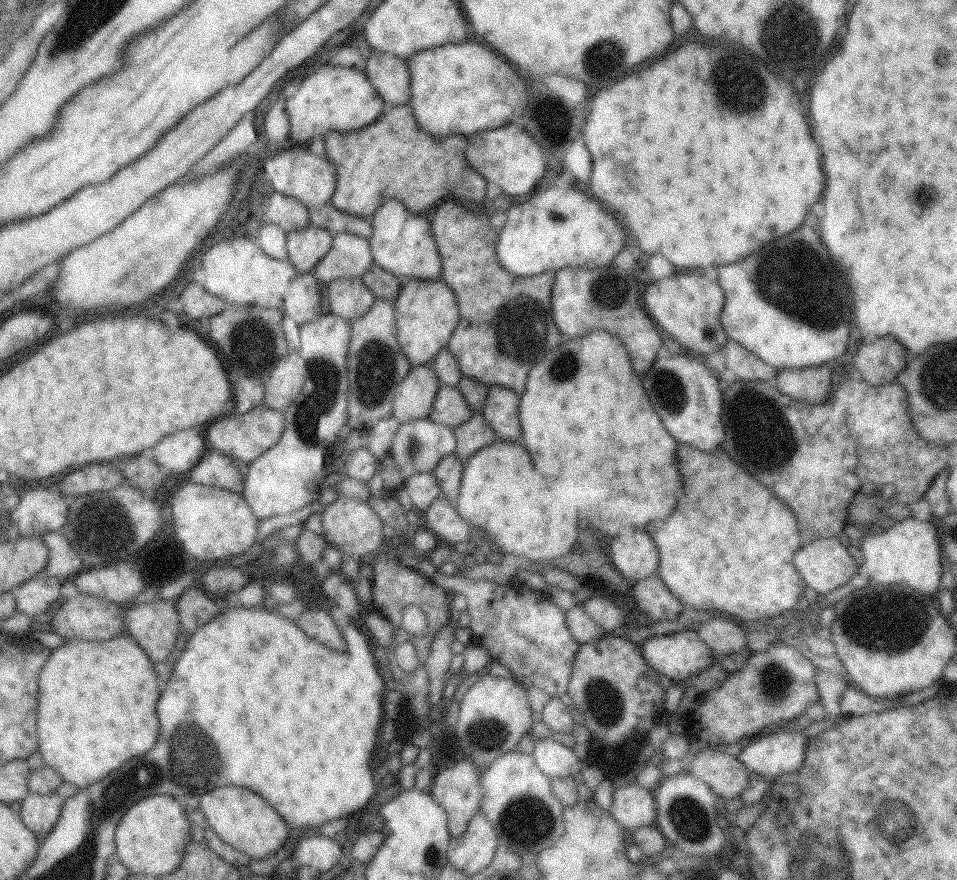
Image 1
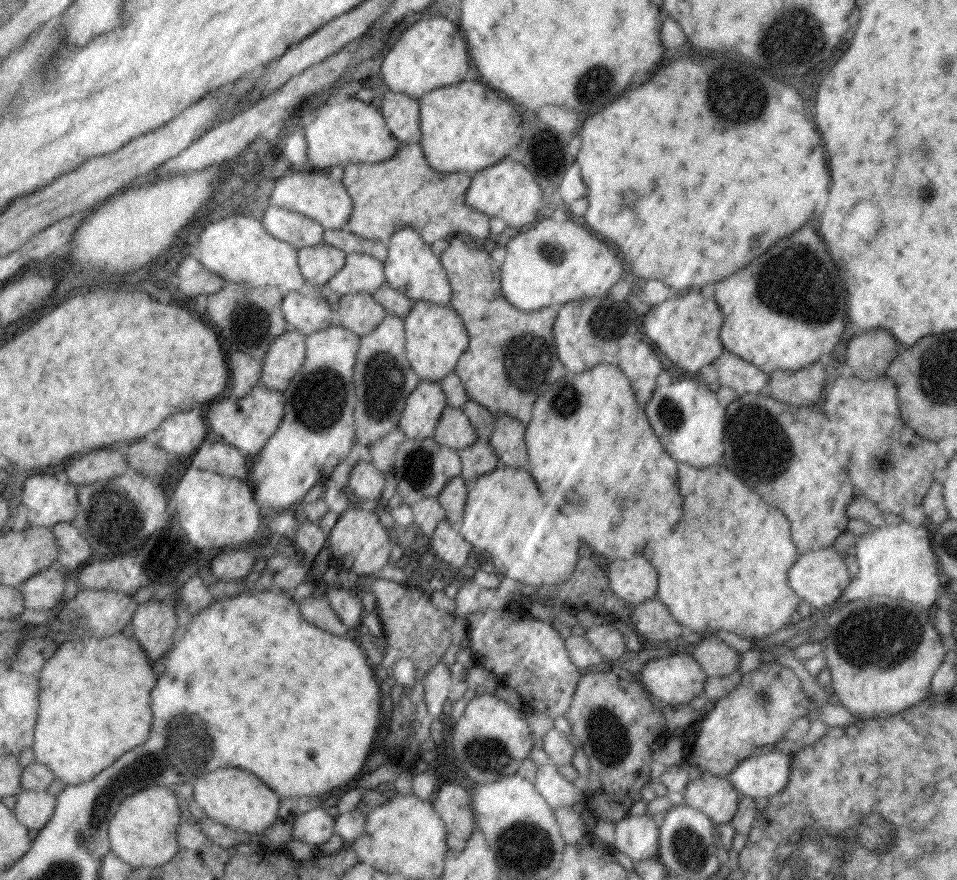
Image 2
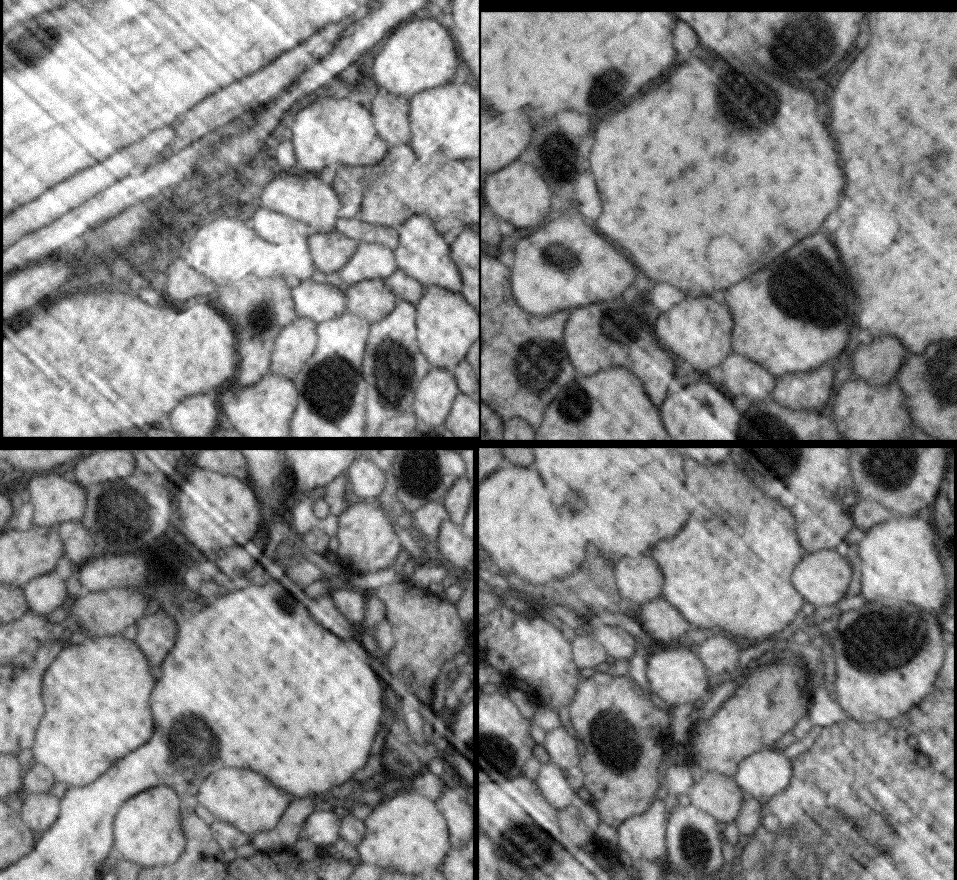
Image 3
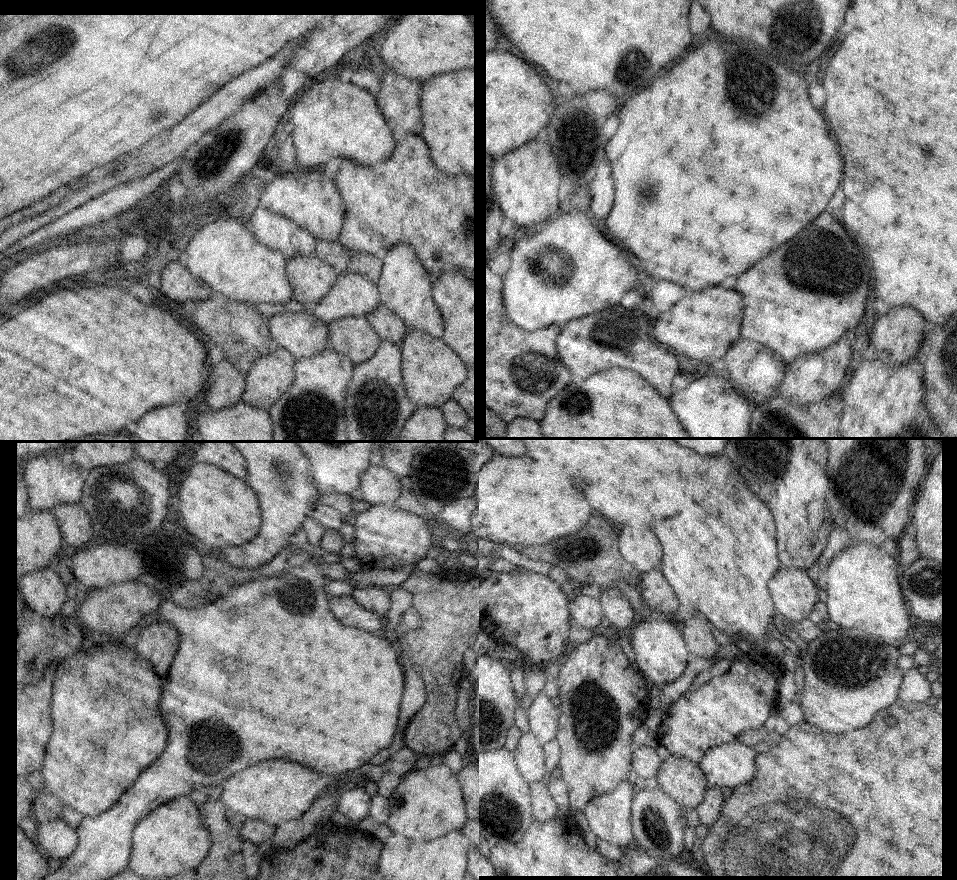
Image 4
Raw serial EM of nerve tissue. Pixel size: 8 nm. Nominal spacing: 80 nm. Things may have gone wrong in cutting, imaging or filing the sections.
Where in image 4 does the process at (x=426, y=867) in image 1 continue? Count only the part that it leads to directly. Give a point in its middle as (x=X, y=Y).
(x=428, y=803)

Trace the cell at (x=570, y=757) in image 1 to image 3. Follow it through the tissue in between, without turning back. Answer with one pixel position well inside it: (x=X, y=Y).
(x=554, y=789)

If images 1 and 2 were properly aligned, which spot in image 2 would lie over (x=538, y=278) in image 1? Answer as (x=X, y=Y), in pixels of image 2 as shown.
(x=543, y=313)

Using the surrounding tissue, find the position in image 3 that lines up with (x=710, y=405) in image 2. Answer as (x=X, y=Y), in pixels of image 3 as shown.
(x=723, y=409)

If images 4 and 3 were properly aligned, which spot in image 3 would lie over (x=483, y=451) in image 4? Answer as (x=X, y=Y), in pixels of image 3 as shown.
(x=492, y=454)

